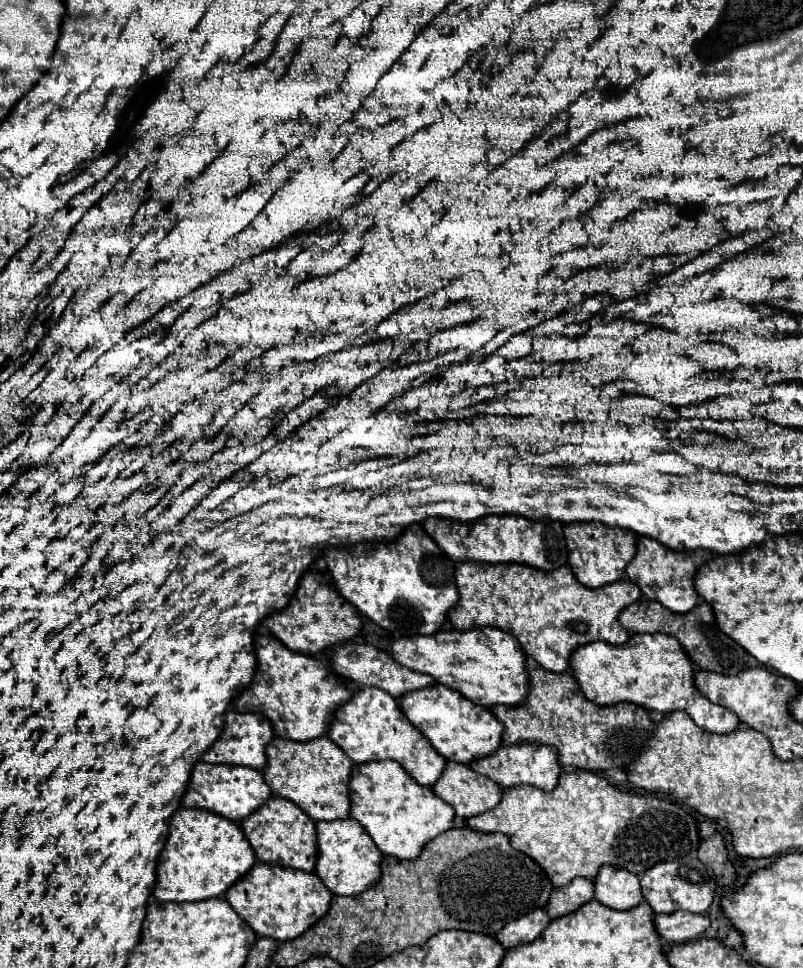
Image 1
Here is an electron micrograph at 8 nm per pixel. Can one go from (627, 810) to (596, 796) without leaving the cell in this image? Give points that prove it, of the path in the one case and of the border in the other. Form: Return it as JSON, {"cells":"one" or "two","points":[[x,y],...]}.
{"cells":"one","points":[[608,798]]}

